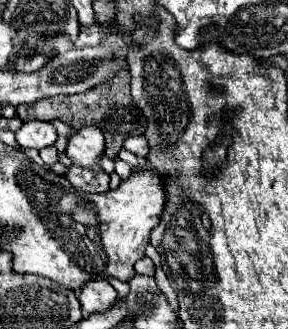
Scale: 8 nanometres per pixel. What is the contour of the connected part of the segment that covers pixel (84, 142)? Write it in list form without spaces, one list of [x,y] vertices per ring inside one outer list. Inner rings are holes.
[[[93,126],[77,130],[77,134],[71,136],[67,142],[67,156],[75,166],[99,166],[101,158],[105,156],[105,138],[101,136],[101,130]]]

